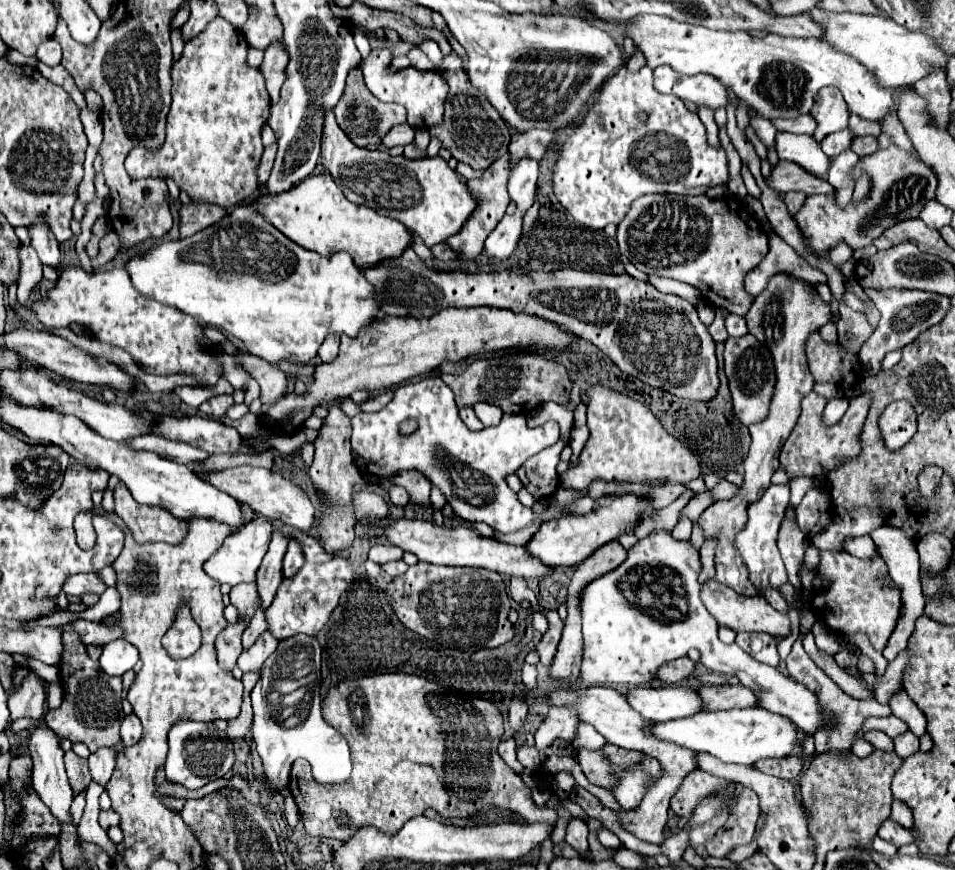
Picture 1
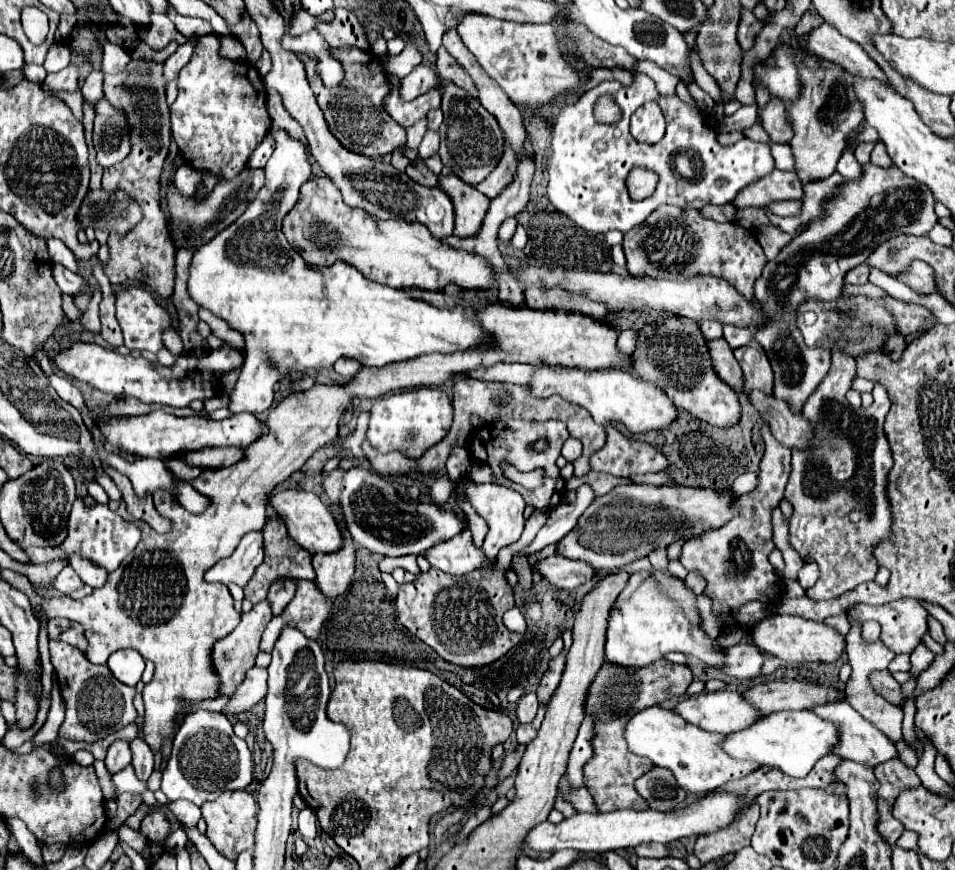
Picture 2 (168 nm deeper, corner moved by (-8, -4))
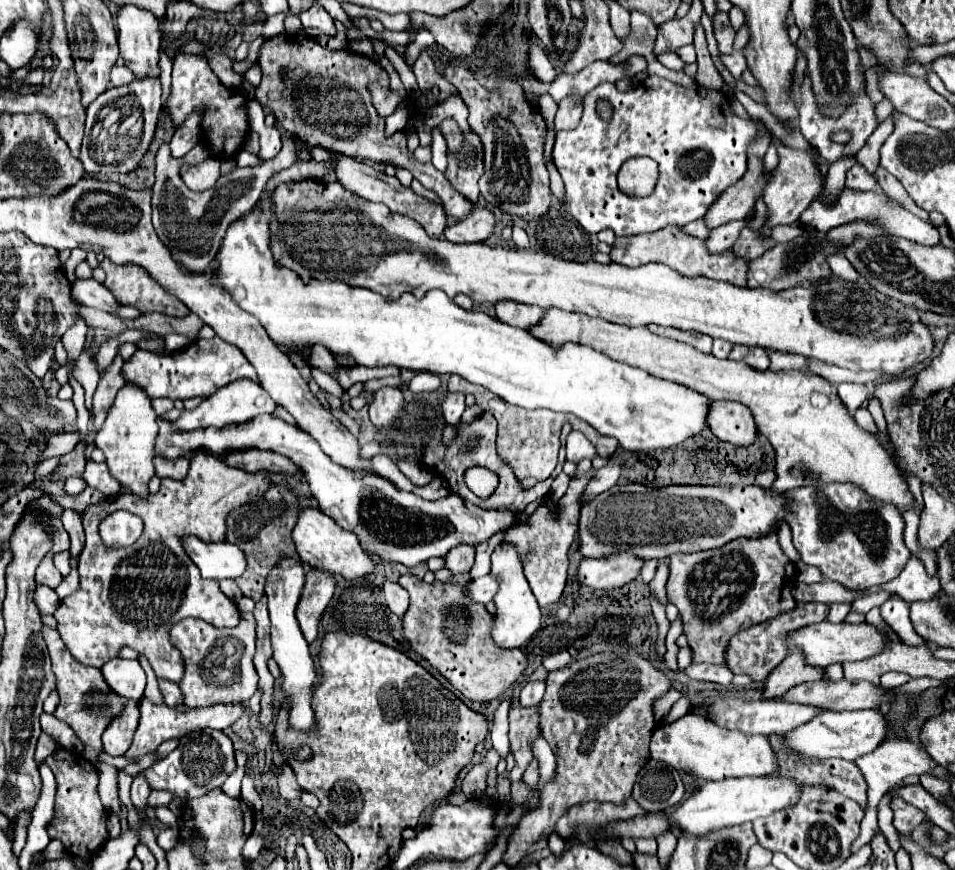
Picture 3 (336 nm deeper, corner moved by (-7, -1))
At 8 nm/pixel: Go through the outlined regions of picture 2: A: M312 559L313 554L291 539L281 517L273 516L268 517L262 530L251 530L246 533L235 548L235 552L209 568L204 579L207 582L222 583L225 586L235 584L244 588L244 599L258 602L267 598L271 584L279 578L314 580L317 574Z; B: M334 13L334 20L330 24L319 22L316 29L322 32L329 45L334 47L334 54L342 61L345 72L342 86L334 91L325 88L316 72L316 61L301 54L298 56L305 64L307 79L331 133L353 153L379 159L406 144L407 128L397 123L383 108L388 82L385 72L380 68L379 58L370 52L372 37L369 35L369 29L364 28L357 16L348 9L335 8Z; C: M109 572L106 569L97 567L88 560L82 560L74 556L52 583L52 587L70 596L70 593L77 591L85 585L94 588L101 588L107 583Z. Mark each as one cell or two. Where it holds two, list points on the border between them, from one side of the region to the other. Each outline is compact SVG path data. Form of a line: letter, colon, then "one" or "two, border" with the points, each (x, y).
A: two, border (262, 529), (264, 549), (262, 563), (254, 571), (244, 587)
B: two, border (334, 48), (352, 44), (369, 52)
C: two, border (70, 563), (70, 566), (86, 584)

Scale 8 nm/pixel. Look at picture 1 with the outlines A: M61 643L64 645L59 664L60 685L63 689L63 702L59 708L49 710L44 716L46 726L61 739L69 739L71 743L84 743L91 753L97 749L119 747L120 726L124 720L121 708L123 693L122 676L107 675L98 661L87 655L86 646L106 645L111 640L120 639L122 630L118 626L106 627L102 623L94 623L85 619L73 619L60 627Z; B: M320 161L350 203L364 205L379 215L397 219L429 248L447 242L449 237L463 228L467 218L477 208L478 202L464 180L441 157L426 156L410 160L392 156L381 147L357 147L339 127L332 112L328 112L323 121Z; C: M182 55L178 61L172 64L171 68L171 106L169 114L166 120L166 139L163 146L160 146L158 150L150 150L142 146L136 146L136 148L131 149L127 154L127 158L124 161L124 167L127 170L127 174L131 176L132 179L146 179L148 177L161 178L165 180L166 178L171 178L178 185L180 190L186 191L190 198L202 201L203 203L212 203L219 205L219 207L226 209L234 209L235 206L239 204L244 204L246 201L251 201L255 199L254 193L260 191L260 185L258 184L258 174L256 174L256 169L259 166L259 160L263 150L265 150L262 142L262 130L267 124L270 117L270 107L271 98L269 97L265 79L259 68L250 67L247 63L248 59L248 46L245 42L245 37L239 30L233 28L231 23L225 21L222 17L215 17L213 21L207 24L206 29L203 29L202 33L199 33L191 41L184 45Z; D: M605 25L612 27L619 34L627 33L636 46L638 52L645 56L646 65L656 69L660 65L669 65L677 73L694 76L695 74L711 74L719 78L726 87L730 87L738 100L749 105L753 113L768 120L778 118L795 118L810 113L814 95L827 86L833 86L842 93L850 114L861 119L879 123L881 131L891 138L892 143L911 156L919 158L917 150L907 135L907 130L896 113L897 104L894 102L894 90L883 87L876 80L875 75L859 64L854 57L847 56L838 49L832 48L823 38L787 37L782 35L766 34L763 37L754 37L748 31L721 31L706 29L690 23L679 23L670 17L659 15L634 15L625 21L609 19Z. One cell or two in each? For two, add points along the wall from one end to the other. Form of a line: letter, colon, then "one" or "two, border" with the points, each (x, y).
A: two, border (62, 633), (71, 630), (86, 645)
B: one
C: one
D: one

